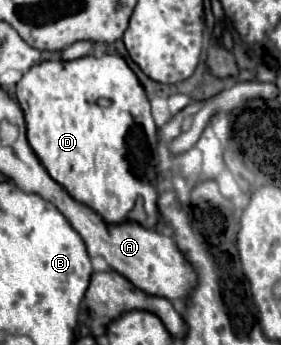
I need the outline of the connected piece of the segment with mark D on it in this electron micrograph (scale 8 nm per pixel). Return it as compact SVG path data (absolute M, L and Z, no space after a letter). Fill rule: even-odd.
M104 54L102 58L84 56L70 62L40 62L22 76L16 86L16 98L20 108L24 110L26 136L34 154L38 156L50 178L56 180L76 202L92 208L106 224L120 224L126 222L136 198L142 196L144 212L148 212L148 220L144 222L144 226L156 226L160 218L156 190L158 130L152 120L146 92L124 58L116 54Z

